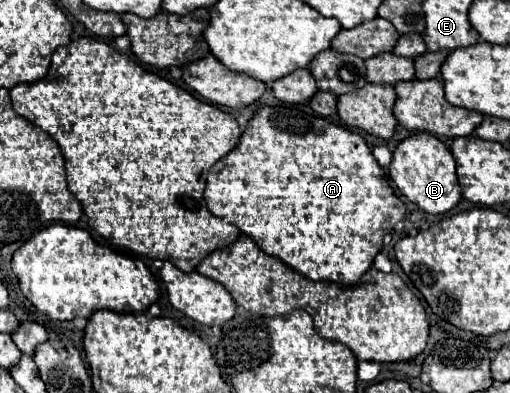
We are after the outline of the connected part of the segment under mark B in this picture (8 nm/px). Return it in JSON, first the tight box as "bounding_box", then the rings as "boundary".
{"bounding_box":[388,132,460,214],"boundary":[[[428,132],[412,134],[410,138],[402,140],[396,146],[388,174],[394,180],[394,184],[398,186],[398,190],[410,202],[414,202],[418,208],[422,208],[428,214],[444,214],[444,212],[452,210],[460,200],[456,162],[452,158],[448,146],[440,138],[436,138]]]}

